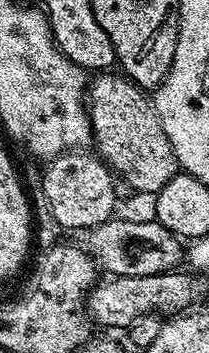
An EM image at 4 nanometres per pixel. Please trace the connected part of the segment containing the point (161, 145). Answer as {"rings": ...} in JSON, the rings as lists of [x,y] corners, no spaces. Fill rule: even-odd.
{"rings":[[[100,72],[87,87],[86,105],[95,153],[121,183],[124,181],[138,193],[148,196],[156,195],[170,184],[178,172],[174,148],[170,148],[156,106],[145,91],[123,73]]]}

